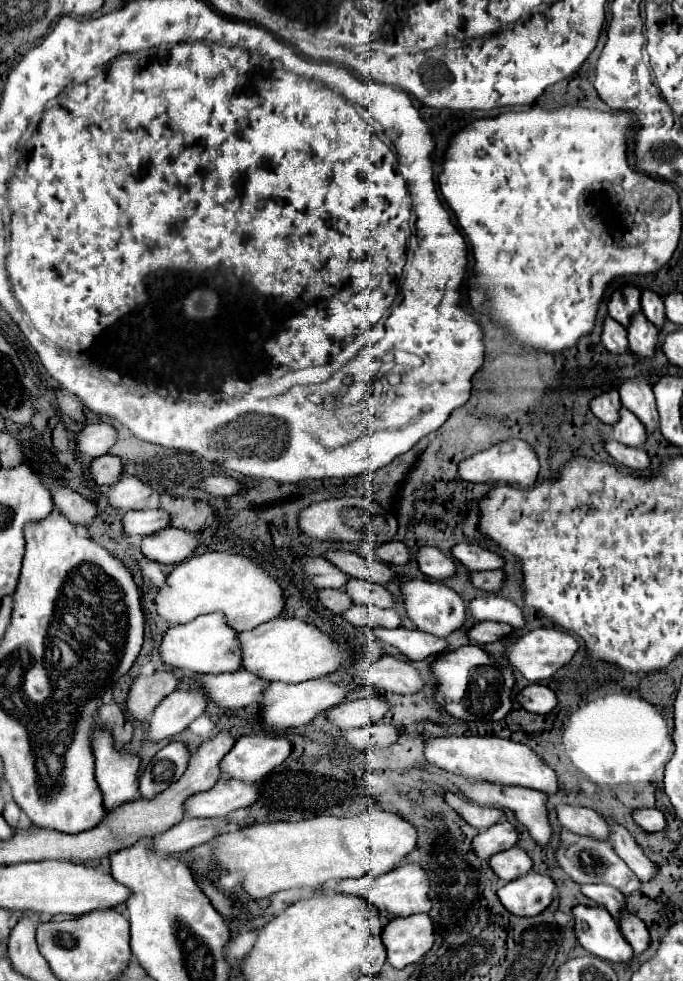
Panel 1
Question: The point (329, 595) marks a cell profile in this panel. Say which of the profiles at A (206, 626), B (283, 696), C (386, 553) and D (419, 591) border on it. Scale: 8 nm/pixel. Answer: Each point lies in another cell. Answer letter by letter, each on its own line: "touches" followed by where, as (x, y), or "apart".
A: apart
B: apart
C: apart
D: apart

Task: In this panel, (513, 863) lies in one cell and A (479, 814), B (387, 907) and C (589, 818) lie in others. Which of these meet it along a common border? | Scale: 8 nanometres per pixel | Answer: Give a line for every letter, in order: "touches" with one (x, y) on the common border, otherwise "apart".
A: apart
B: apart
C: apart

